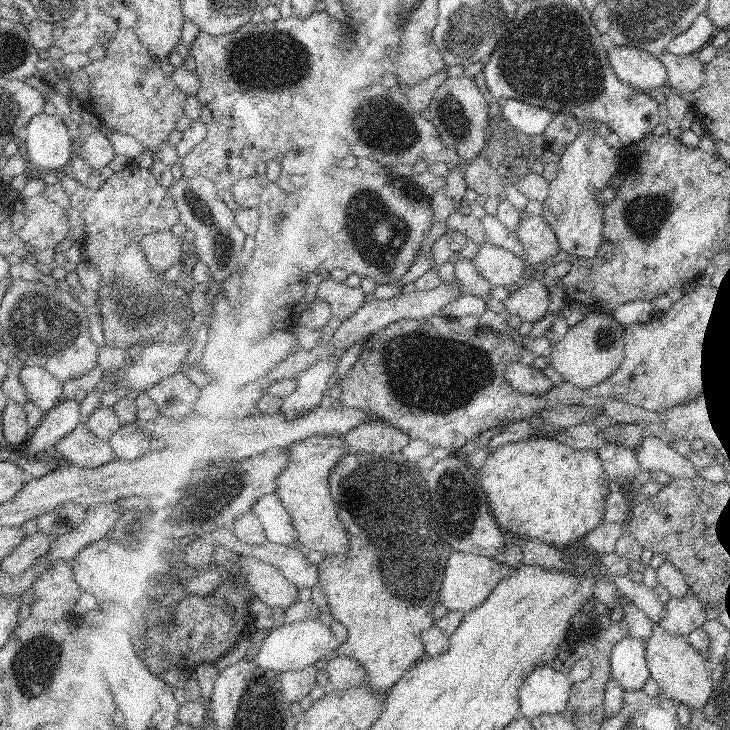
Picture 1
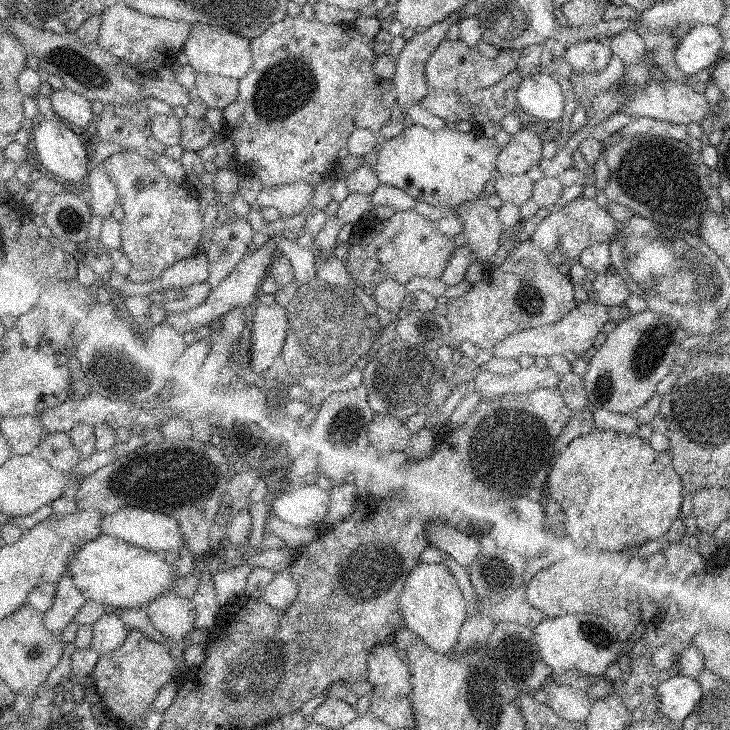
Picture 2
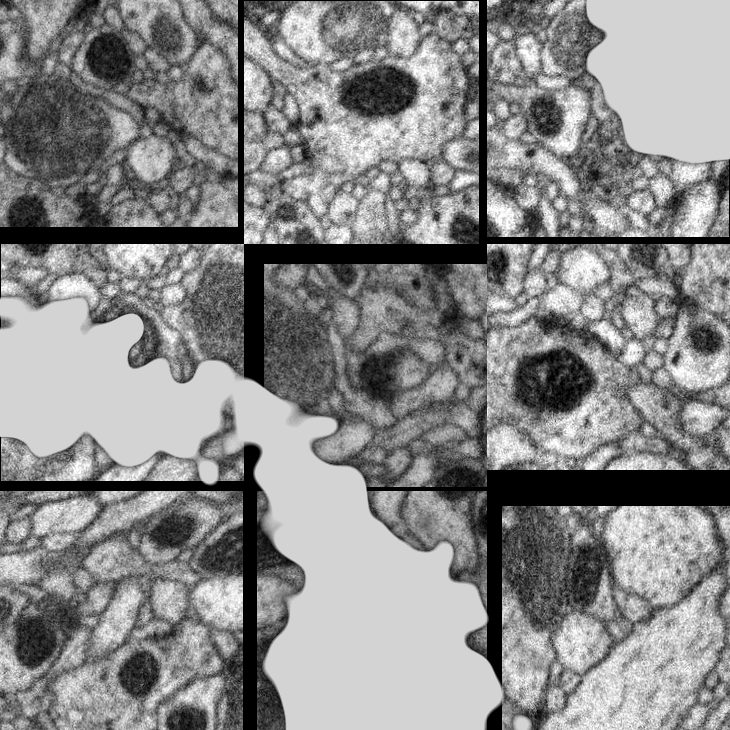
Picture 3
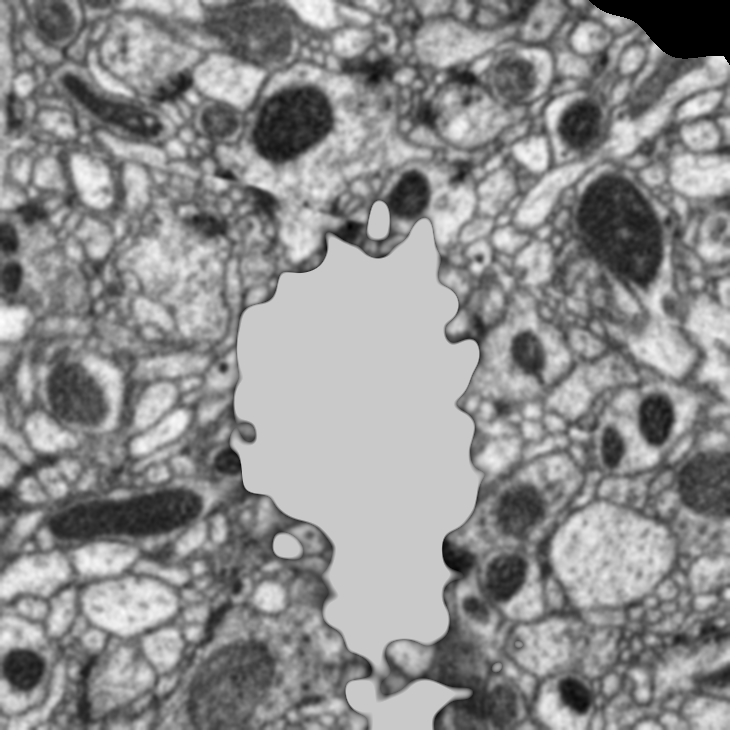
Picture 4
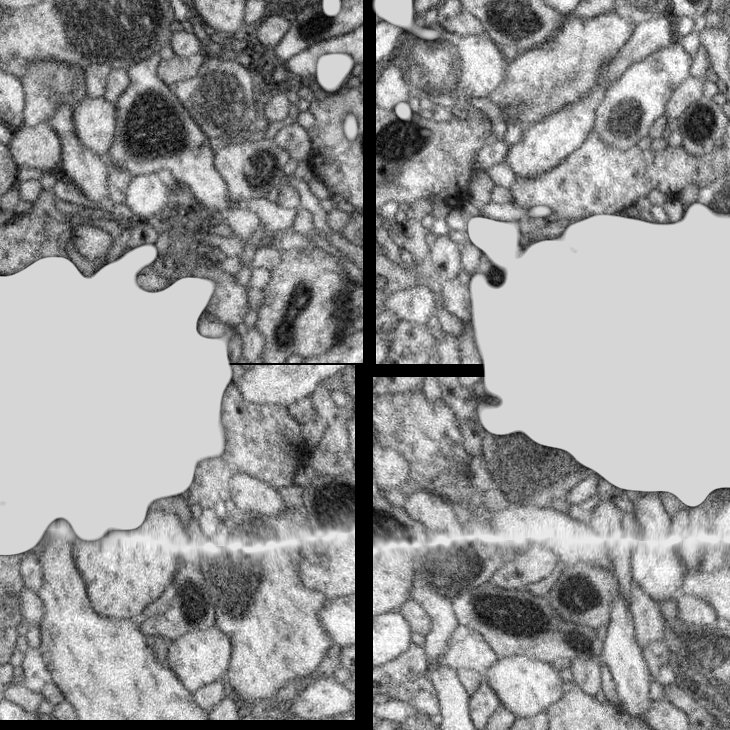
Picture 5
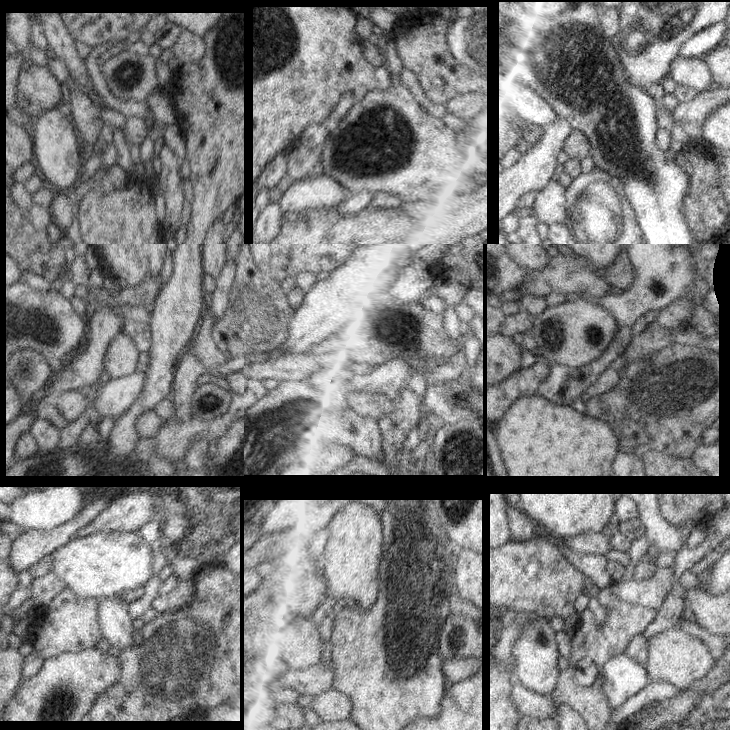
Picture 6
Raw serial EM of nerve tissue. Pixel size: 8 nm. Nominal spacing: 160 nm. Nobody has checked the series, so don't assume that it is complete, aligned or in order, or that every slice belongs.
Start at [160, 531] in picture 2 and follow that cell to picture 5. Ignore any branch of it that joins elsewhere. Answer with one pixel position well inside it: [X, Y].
[729, 597]

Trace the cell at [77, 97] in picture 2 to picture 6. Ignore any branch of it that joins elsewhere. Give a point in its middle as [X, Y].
[38, 89]

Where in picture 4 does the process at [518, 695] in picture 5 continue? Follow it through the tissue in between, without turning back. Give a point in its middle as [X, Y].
[130, 607]

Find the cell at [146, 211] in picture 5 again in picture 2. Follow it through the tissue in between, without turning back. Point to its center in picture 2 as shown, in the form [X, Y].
[539, 96]

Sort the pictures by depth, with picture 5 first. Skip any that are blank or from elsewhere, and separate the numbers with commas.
5, 3, 1, 6, 4, 2

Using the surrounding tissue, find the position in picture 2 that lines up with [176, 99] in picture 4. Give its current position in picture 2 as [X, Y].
[178, 69]

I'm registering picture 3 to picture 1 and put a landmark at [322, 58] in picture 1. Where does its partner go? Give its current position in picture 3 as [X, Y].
[421, 82]

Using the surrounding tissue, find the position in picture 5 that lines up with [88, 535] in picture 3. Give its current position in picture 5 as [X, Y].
[668, 608]

